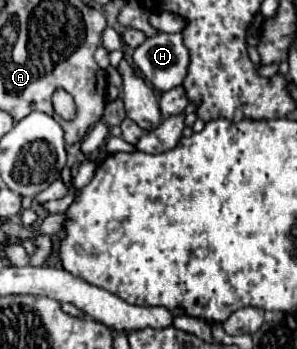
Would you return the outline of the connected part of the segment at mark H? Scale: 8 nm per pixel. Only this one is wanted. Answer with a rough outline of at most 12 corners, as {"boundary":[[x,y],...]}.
{"boundary":[[159,32],[133,64],[157,90],[183,84],[191,56],[181,34]]}

